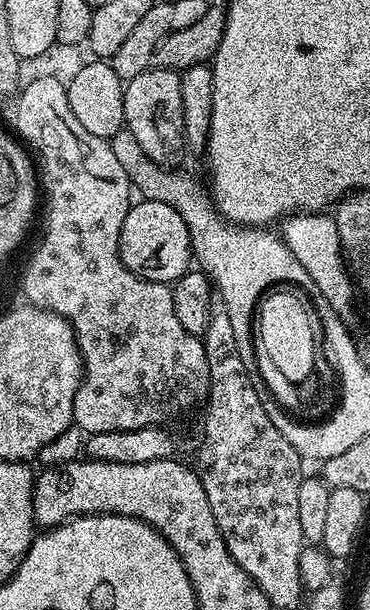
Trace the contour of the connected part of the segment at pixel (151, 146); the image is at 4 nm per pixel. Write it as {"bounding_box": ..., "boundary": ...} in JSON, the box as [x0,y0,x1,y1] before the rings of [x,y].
{"bounding_box":[123,67,188,169],"boundary":[[[161,67],[160,69],[148,69],[136,77],[125,80],[123,86],[123,117],[125,119],[125,130],[129,138],[144,149],[144,153],[157,167],[163,169],[174,169],[179,166],[182,154],[187,154],[188,148],[186,138],[182,130],[184,129],[184,117],[182,116],[182,102],[180,101],[180,81],[182,80],[179,72]]]}

